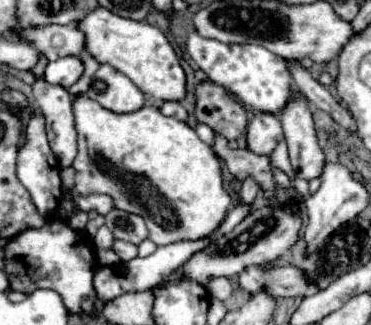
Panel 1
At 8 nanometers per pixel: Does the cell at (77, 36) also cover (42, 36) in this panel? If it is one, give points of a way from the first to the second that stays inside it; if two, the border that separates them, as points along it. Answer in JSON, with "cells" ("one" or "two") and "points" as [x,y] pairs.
{"cells":"one","points":[[50,31]]}

